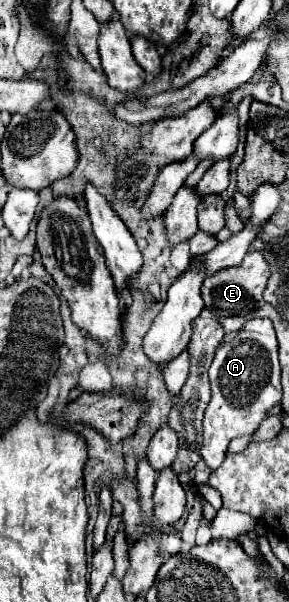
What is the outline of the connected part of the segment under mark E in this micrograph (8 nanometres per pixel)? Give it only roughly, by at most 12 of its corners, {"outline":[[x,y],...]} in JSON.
{"outline":[[249,251],[241,265],[211,273],[201,287],[217,319],[265,305],[269,265]]}

